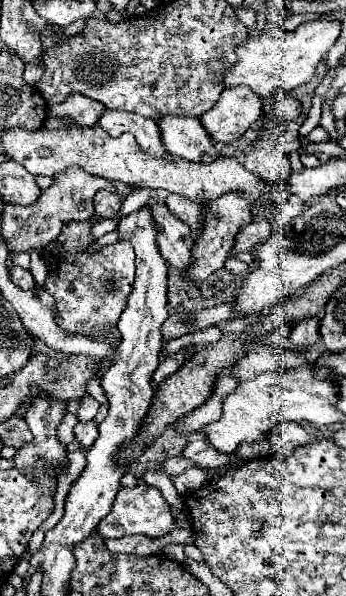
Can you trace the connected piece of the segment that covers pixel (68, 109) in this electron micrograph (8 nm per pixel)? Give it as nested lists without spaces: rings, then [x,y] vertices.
[[[73,94],[63,104],[53,104],[47,108],[49,116],[69,116],[81,126],[95,126],[103,112],[105,106],[101,106],[101,102],[93,102],[81,94]]]

